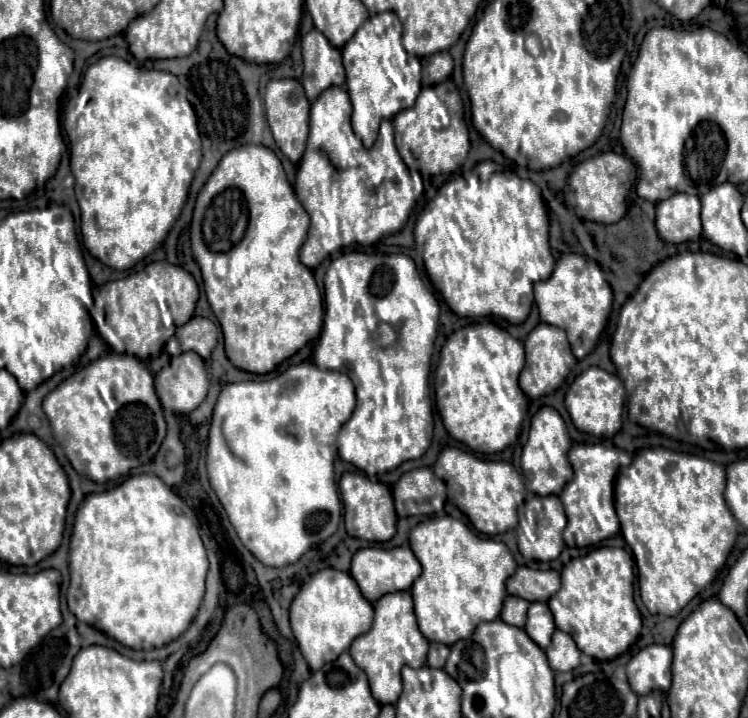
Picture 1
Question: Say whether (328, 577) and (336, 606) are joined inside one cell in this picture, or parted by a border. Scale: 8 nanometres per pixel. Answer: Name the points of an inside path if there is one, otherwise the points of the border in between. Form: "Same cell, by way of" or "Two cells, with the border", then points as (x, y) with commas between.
Same cell, by way of (326, 593)

